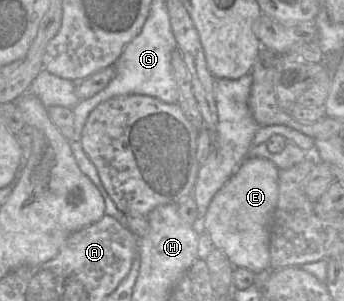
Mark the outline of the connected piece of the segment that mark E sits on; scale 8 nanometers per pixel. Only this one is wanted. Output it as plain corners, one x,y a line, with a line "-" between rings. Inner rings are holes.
247,156
212,198
203,217
204,232
234,267
246,268
254,274
269,268
269,226
277,198
278,168
269,160

